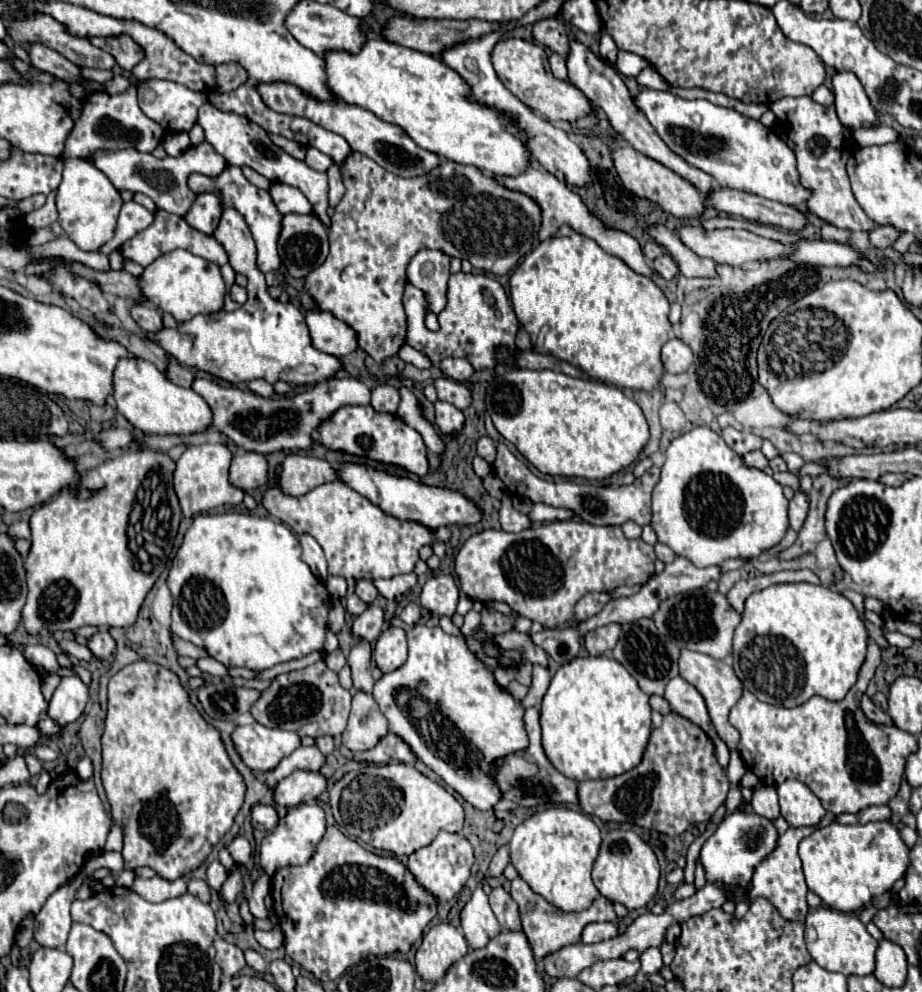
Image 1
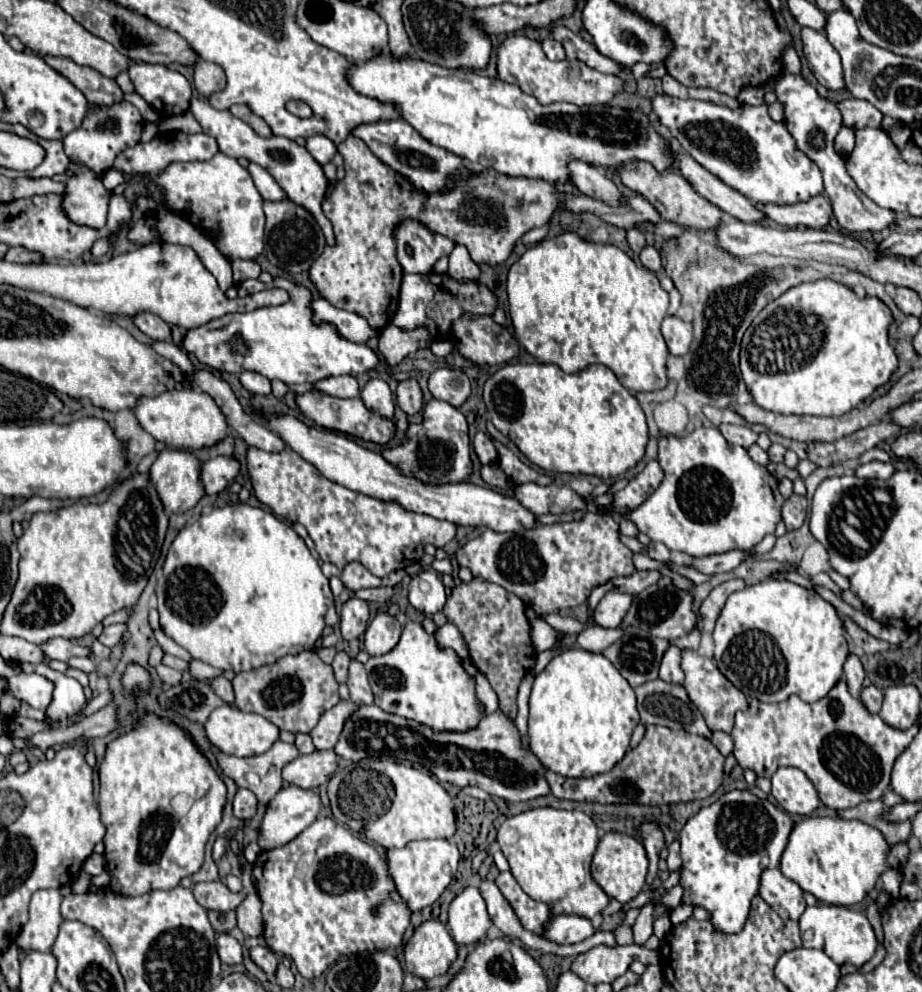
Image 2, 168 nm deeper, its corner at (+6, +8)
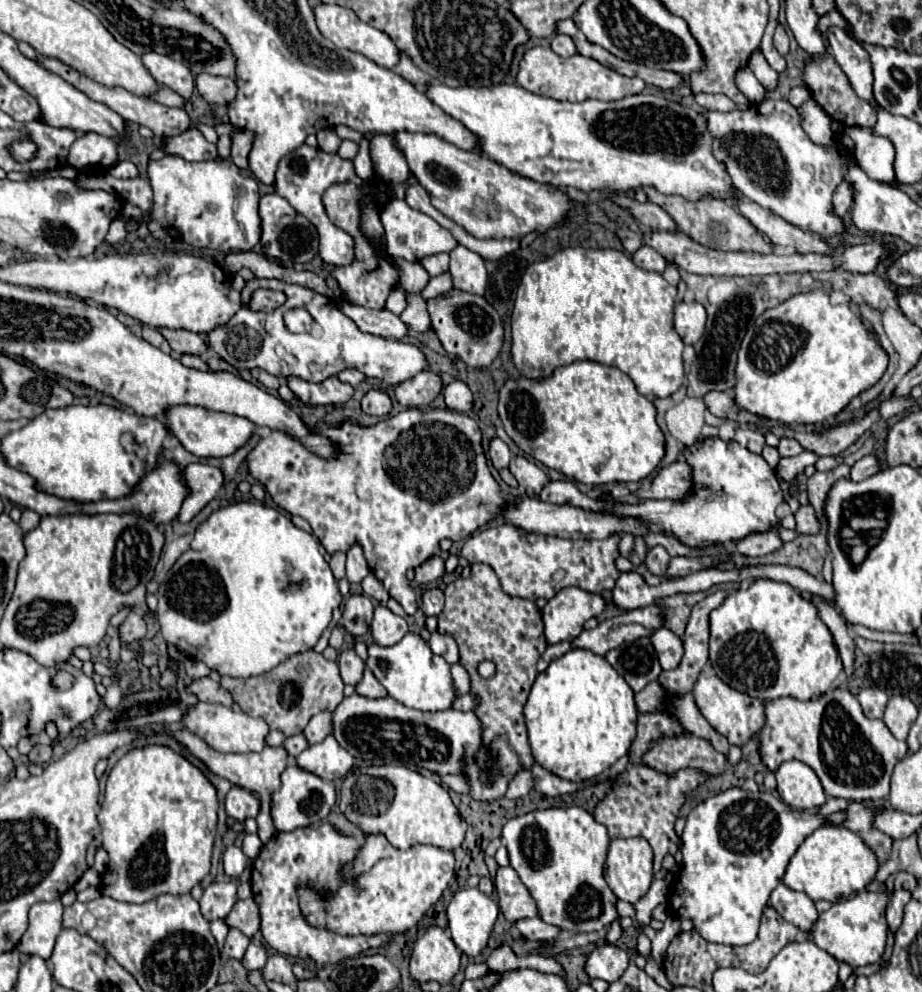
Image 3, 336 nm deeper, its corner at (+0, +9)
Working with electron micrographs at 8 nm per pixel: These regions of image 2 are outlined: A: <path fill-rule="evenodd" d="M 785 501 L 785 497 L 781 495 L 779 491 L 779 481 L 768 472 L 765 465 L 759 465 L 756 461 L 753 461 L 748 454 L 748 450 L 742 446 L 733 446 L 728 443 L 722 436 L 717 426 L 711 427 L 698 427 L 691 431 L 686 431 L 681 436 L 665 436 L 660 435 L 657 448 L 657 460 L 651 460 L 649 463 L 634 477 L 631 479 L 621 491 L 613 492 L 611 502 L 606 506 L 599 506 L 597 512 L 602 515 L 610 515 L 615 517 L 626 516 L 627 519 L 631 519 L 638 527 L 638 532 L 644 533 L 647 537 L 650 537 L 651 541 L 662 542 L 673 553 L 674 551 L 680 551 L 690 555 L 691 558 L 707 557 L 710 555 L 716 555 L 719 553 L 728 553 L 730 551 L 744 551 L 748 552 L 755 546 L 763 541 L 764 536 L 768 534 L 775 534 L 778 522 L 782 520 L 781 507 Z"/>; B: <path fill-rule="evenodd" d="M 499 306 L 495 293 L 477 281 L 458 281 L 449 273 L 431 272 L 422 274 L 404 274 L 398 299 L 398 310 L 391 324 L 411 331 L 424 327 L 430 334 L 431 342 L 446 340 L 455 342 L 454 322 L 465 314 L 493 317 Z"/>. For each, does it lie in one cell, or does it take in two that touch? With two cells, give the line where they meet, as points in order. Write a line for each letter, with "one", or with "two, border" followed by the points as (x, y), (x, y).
A: two, border (657, 459), (663, 474), (661, 480), (655, 489), (634, 510), (624, 515)
B: one

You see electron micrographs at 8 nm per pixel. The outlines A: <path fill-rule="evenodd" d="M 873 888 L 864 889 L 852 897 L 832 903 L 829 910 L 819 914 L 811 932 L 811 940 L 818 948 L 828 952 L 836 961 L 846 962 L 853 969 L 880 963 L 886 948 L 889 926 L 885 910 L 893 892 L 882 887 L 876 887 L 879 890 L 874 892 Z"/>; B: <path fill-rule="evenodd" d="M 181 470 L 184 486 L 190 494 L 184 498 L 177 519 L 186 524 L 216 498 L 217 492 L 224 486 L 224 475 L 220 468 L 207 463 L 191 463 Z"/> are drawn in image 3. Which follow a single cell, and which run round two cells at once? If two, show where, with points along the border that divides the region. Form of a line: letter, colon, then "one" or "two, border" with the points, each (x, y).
A: one
B: one

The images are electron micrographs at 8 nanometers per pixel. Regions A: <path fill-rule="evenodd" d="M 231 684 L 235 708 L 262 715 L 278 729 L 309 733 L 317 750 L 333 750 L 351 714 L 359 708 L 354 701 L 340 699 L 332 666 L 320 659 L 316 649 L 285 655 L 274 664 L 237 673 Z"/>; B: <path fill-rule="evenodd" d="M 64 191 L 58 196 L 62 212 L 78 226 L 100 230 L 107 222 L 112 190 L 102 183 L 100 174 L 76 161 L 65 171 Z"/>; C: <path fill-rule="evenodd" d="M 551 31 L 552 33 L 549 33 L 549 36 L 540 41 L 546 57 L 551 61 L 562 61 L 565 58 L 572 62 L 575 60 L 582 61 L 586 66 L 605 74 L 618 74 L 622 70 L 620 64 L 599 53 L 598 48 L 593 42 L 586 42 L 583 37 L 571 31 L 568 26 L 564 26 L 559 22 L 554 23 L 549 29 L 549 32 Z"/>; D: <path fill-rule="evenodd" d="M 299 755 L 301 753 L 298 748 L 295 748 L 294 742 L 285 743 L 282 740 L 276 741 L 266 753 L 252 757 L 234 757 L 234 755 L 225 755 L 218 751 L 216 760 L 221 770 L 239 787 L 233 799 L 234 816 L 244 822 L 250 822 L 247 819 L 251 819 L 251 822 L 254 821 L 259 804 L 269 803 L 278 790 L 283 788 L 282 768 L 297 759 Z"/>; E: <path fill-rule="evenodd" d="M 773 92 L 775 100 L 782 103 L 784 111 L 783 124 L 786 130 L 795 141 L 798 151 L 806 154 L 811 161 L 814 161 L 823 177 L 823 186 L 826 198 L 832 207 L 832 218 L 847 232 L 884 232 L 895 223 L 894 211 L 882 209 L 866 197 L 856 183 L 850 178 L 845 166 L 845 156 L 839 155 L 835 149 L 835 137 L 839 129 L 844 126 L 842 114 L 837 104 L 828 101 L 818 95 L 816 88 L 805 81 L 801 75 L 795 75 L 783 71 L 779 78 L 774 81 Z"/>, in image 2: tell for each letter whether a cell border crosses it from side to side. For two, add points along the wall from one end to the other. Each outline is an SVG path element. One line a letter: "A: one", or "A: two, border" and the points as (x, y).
A: two, border (340, 699), (319, 717), (310, 733)
B: one
C: two, border (548, 36), (561, 44), (565, 57)
D: two, border (239, 788), (247, 788), (259, 803)
E: one

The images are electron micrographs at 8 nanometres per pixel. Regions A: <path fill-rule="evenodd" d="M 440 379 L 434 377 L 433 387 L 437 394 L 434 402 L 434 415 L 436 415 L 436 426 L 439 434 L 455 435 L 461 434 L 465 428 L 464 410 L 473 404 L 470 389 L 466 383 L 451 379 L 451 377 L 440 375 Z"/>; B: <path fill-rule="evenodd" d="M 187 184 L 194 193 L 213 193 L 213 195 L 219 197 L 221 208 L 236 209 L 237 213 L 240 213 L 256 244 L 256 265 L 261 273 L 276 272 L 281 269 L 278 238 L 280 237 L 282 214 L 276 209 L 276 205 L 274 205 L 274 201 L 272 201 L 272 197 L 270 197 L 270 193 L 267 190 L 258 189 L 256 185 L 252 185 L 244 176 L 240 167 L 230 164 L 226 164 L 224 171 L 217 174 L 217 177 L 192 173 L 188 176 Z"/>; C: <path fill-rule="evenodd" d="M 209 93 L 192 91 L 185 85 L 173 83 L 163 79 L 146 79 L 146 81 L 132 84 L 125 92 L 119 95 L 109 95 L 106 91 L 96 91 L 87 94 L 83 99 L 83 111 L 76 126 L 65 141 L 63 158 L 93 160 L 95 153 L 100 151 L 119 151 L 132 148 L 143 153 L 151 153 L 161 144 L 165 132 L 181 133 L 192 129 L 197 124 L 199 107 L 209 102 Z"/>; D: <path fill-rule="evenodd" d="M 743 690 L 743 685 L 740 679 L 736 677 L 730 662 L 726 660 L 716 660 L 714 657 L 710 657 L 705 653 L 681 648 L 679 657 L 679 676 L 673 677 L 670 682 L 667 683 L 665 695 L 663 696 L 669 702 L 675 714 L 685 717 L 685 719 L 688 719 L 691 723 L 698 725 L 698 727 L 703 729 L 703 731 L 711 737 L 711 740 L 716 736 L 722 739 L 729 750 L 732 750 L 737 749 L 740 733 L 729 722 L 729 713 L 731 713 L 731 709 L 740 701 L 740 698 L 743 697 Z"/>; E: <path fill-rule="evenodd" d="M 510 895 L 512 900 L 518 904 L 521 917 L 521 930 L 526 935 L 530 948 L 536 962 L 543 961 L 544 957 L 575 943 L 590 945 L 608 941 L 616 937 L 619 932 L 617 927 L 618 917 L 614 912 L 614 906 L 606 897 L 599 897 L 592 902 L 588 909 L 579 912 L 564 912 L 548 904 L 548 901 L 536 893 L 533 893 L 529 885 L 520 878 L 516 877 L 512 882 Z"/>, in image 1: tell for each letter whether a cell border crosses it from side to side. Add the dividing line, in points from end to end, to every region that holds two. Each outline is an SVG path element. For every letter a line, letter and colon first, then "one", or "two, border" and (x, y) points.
A: two, border (437, 400), (445, 400), (462, 412)
B: one
C: two, border (135, 84), (137, 104), (165, 131)
D: two, border (678, 676), (686, 680), (703, 699), (709, 721), (717, 735)
E: two, border (616, 924), (608, 921), (589, 922), (581, 930), (581, 941)

